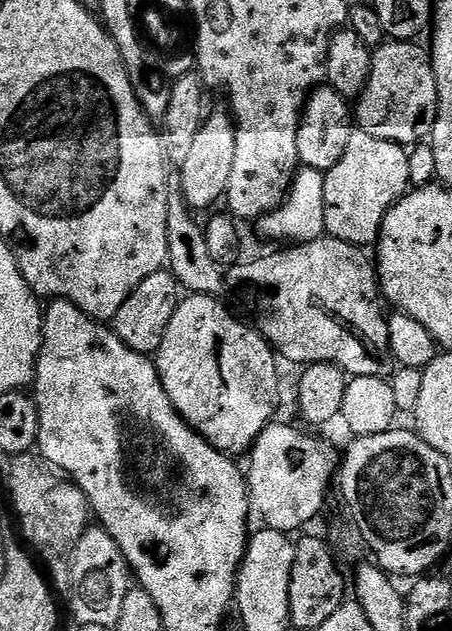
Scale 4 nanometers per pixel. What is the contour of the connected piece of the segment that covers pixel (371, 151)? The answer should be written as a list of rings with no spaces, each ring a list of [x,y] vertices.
[[[351,130],[344,155],[330,171],[325,172],[325,234],[363,249],[369,248],[369,243],[370,246],[377,244],[384,217],[411,190],[408,163],[409,154],[403,144],[372,137],[372,133]]]

